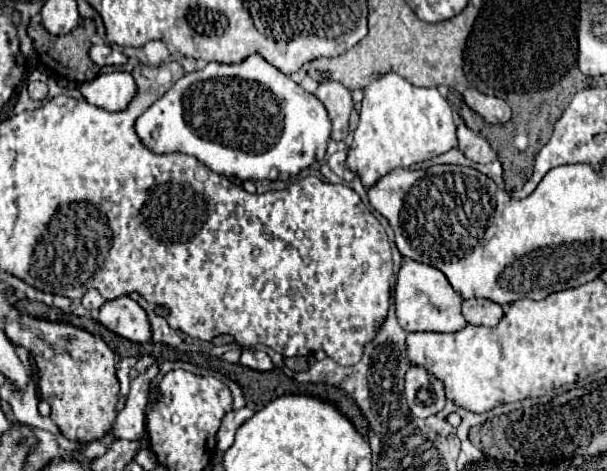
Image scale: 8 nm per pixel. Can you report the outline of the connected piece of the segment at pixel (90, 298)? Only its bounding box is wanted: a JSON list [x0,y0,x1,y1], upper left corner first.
[83,289,105,313]

